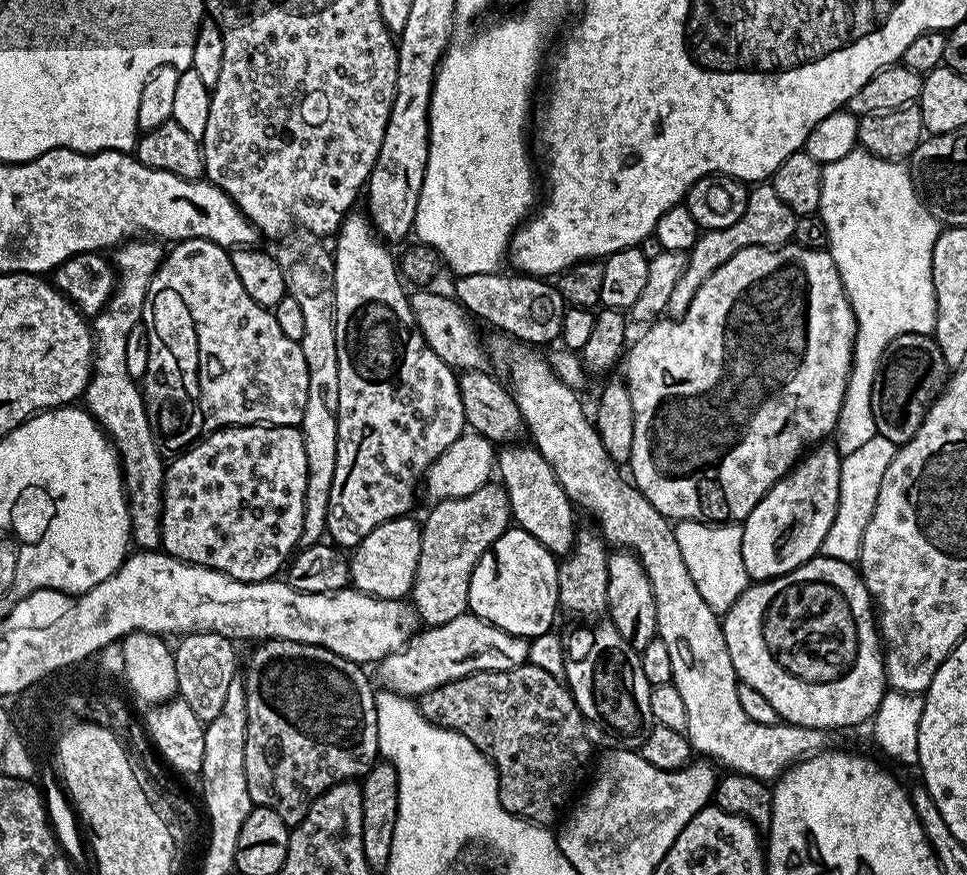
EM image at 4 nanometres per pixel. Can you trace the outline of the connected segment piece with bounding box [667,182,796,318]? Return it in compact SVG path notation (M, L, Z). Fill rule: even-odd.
M760 182L749 191L746 211L742 213L742 218L734 222L734 226L726 226L726 230L701 231L700 236L694 242L694 246L686 253L688 265L684 268L682 278L678 280L678 286L674 286L674 294L670 294L667 315L672 318L683 316L684 311L690 306L694 294L698 294L698 286L722 266L738 250L746 246L762 246L763 248L779 248L780 245L789 243L794 234L796 225L796 215L778 198L778 194L773 190L771 183Z

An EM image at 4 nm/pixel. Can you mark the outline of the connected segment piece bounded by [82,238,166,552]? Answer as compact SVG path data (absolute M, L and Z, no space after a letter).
M152 238L125 240L111 253L110 259L116 270L116 288L108 304L90 320L94 345L92 379L82 397L83 407L103 428L120 458L124 497L128 499L130 514L131 543L145 552L155 552L161 547L166 460L156 445L141 385L132 380L130 370L126 370L126 342L130 338L130 330L141 323L148 287L165 255L165 249Z

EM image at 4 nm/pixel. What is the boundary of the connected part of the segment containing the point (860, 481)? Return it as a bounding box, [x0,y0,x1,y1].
[820,434,897,565]

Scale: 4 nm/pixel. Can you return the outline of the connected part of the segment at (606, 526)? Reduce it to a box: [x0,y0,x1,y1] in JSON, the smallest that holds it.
[504,346,829,782]

